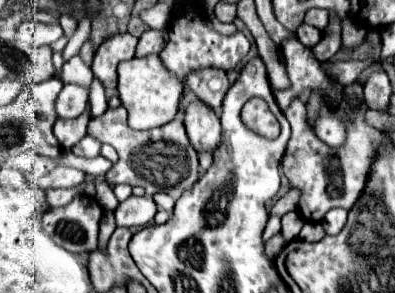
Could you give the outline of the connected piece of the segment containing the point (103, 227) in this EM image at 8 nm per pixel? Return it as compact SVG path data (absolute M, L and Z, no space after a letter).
M108 210L102 216L100 222L100 234L98 234L98 250L106 250L106 242L112 236L112 232L116 230L116 222L114 222L114 214Z

